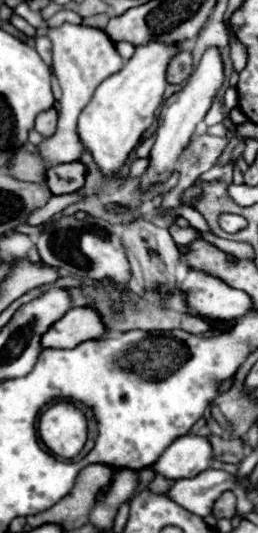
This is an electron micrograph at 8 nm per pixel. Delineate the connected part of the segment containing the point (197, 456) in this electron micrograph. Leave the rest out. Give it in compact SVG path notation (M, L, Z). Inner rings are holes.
M184 435L178 437L152 465L152 469L166 479L190 479L208 469L212 461L212 447L206 437Z

